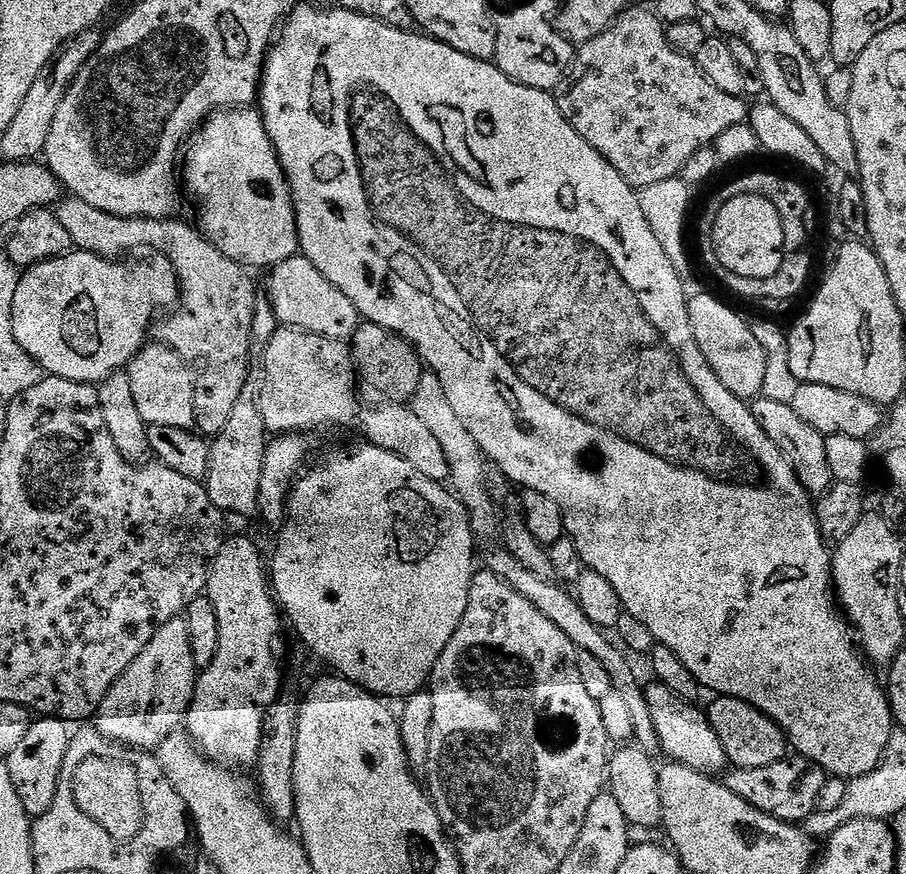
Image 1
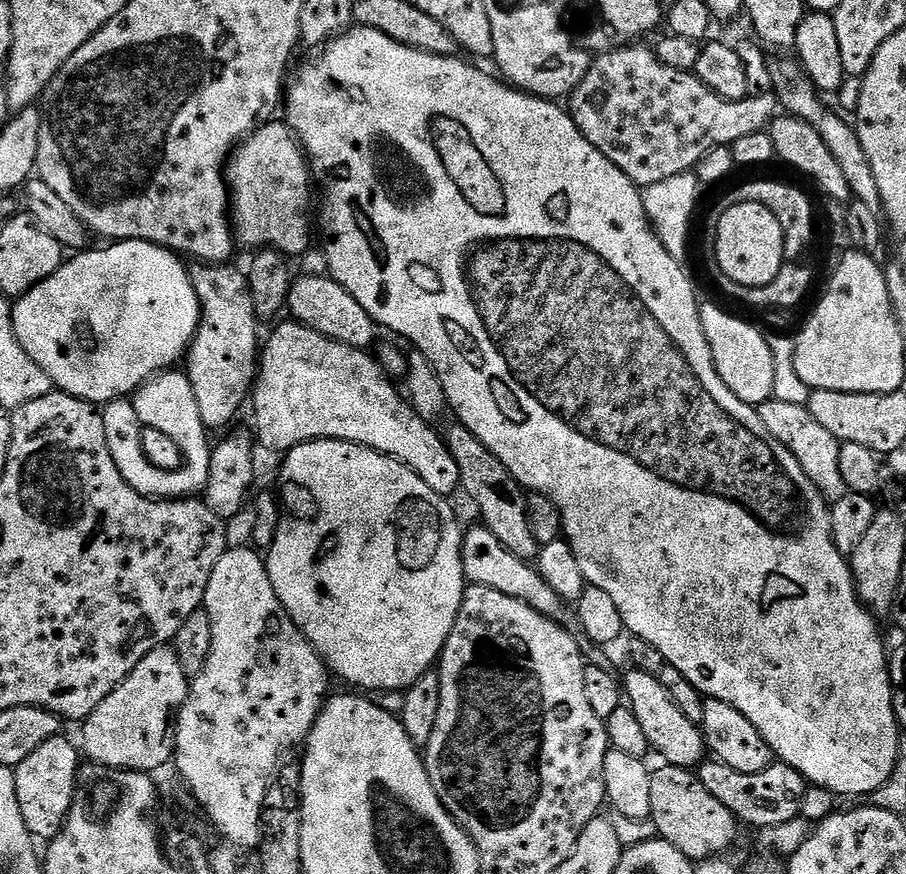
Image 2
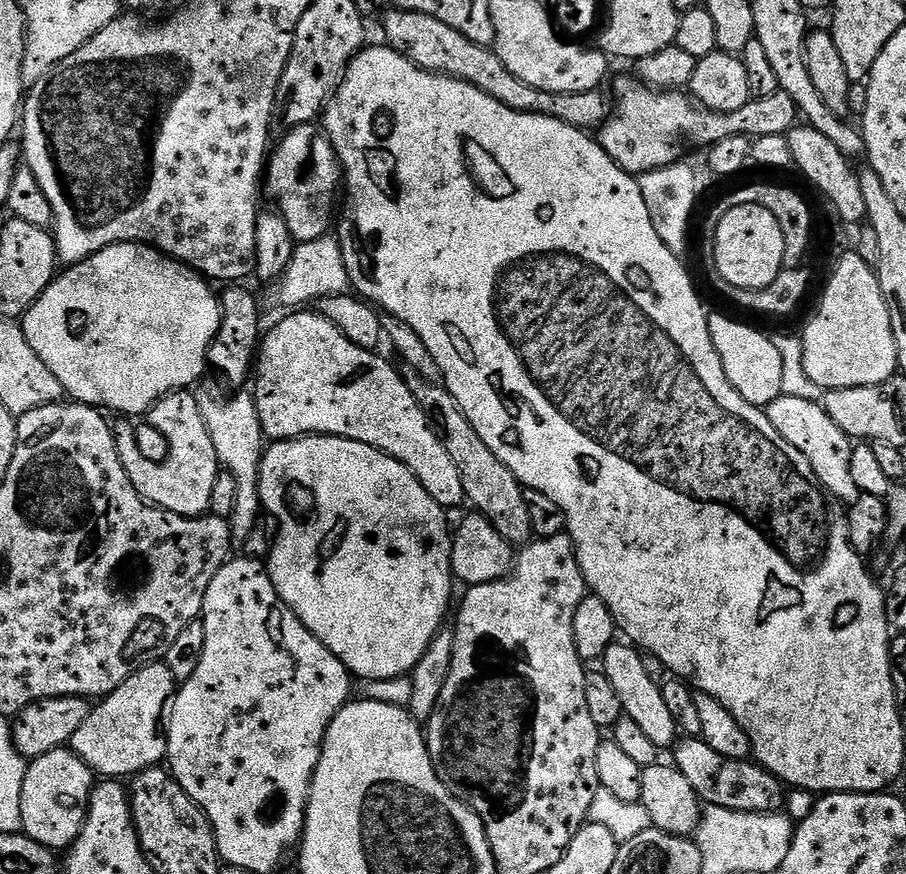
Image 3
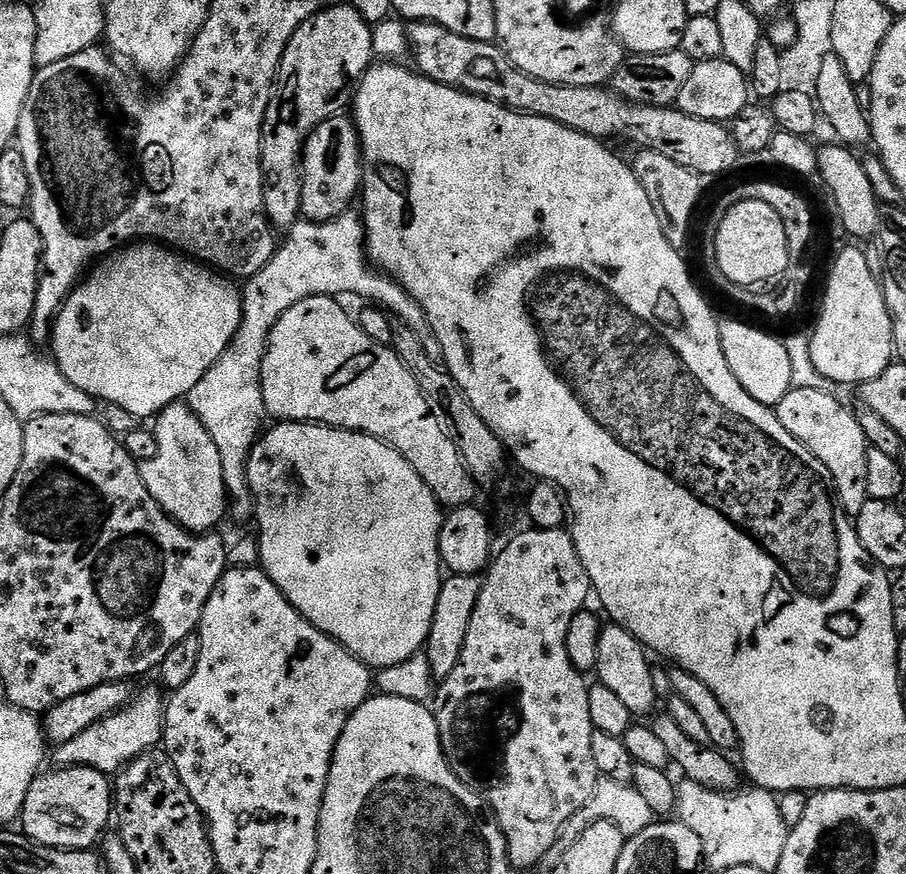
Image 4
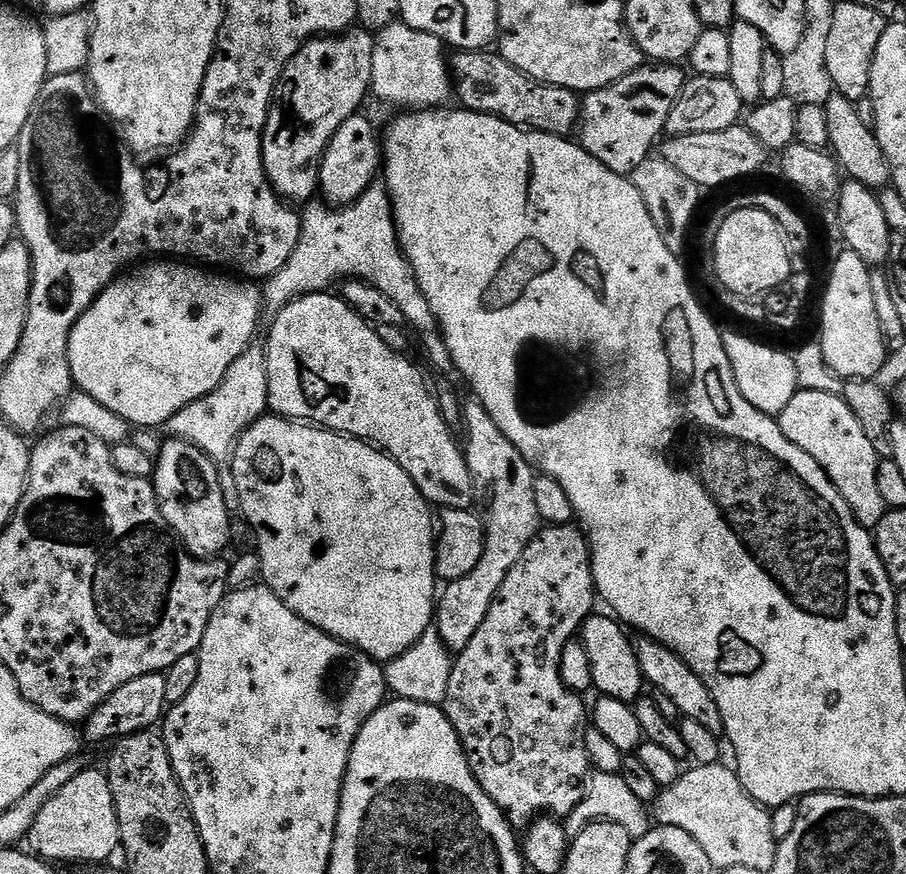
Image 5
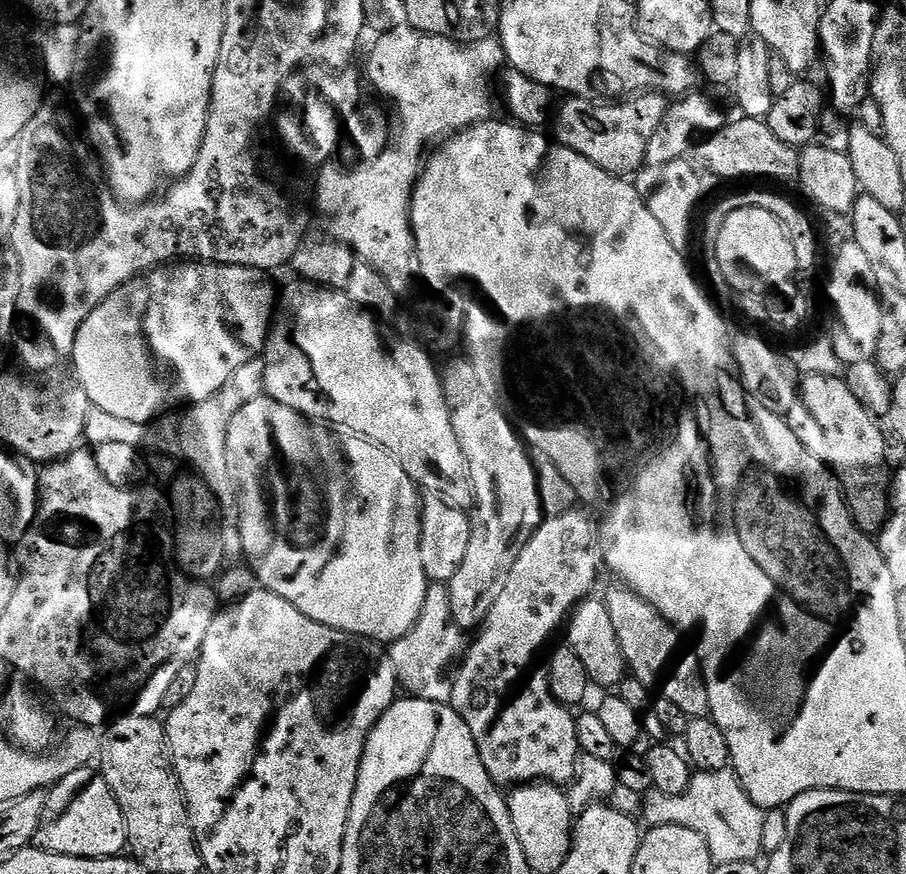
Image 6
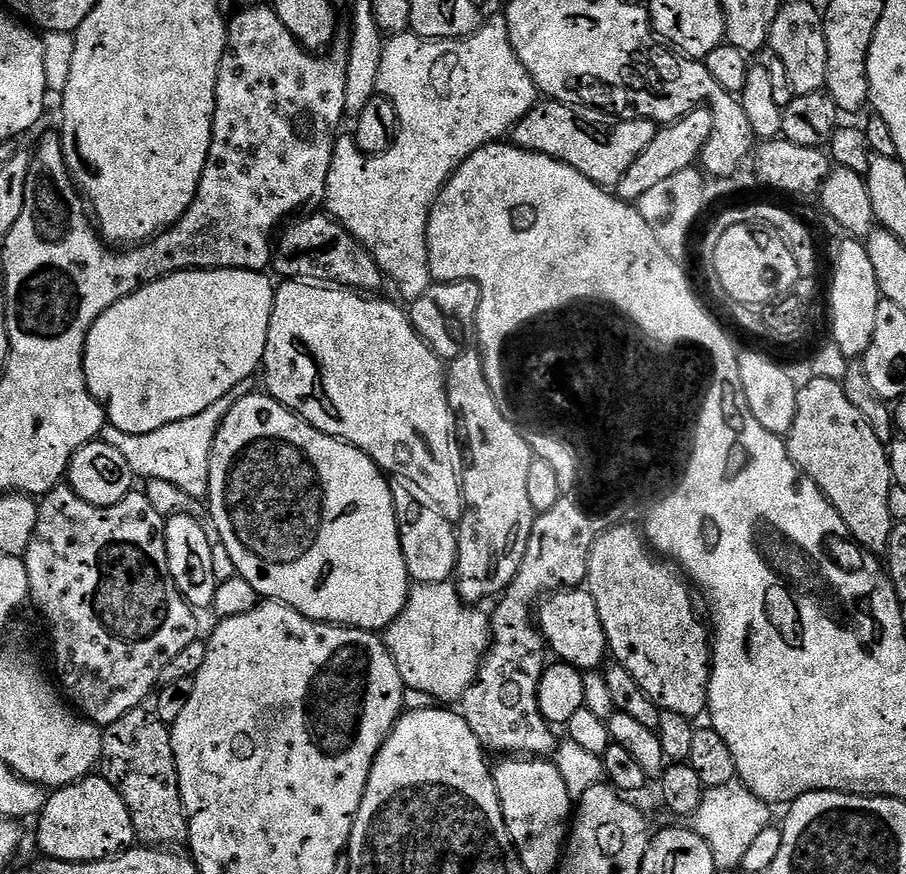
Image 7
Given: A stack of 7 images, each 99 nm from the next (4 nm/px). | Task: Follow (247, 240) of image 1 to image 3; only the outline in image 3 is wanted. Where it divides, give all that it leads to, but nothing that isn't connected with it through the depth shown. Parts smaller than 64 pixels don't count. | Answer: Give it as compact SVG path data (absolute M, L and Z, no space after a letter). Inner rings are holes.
M313 122L304 125L298 125L288 131L285 131L280 140L280 145L275 145L274 151L271 153L270 159L266 164L266 192L272 195L271 202L278 209L280 216L285 220L286 225L288 225L290 234L293 236L296 244L305 244L306 242L314 242L318 238L329 235L331 226L334 224L334 216L332 220L332 211L336 208L336 191L341 191L342 188L342 171L340 169L340 159L336 156L336 150L332 145L330 138L328 137L327 132L324 131L323 127L319 123Z

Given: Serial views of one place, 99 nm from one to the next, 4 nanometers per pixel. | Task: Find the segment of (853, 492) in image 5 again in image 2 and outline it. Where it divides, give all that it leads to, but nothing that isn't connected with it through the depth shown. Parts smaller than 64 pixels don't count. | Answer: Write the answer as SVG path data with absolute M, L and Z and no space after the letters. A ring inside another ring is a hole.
M773 398L762 402L758 411L762 418L762 426L766 426L766 430L770 430L770 434L774 434L774 438L782 442L782 446L786 446L786 450L790 450L794 458L798 458L802 470L806 470L810 482L818 486L825 500L831 502L849 492L846 482L842 482L841 443L834 438L834 434L830 434L830 430L826 430L814 418L814 414L810 414L808 407L794 406L794 402L778 402Z

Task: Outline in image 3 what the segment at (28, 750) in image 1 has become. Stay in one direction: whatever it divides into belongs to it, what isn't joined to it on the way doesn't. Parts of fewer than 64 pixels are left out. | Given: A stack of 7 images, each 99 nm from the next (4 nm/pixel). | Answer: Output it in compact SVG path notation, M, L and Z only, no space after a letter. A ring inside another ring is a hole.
M71 747L50 750L50 754L42 754L42 758L31 761L26 770L26 786L22 786L22 832L34 842L53 850L71 848L88 818L88 804L92 801L94 789L94 773Z

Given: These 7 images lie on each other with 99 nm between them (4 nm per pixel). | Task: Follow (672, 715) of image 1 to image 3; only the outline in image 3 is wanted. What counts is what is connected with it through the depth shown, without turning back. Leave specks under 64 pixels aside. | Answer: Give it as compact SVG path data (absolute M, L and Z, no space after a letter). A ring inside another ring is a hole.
M617 642L610 646L610 650L606 650L602 671L606 678L610 678L614 691L618 693L624 715L634 718L636 725L650 737L654 746L662 750L671 749L677 743L678 729L670 709L666 707L666 698L662 698L660 685L650 678L650 674L646 674L644 656L631 643Z

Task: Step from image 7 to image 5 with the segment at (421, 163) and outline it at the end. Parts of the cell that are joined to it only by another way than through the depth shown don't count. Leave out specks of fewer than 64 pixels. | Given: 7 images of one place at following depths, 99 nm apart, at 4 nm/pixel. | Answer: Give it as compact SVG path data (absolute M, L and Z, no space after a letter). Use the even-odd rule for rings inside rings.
M397 22L386 26L375 33L374 66L372 67L373 97L394 104L398 110L435 110L449 103L454 96L454 77L450 71L450 60L446 53L446 46L434 34L426 34L422 30L414 30L409 24ZM373 183L352 204L331 208L323 199L313 198L303 205L300 237L298 246L294 246L294 254L290 254L282 270L263 281L263 311L269 314L280 312L290 301L331 289L335 280L340 282L345 278L364 280L386 294L405 314L407 323L424 338L429 362L440 372L453 371L452 355L434 310L430 310L430 302L426 302L426 294L422 294L422 286L418 286L418 278L414 278L414 270L404 257L392 217L392 200L383 183Z

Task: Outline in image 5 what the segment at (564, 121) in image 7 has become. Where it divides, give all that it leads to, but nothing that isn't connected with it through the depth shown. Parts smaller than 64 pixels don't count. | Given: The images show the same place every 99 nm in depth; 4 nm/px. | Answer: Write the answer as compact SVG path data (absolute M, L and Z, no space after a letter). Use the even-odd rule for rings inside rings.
M648 62L626 74L626 78L618 78L618 82L610 86L587 93L580 105L580 147L619 176L638 170L642 162L650 159L658 141L665 135L670 110L674 110L674 102L678 102L684 89L686 72L683 71L683 67L672 62Z

